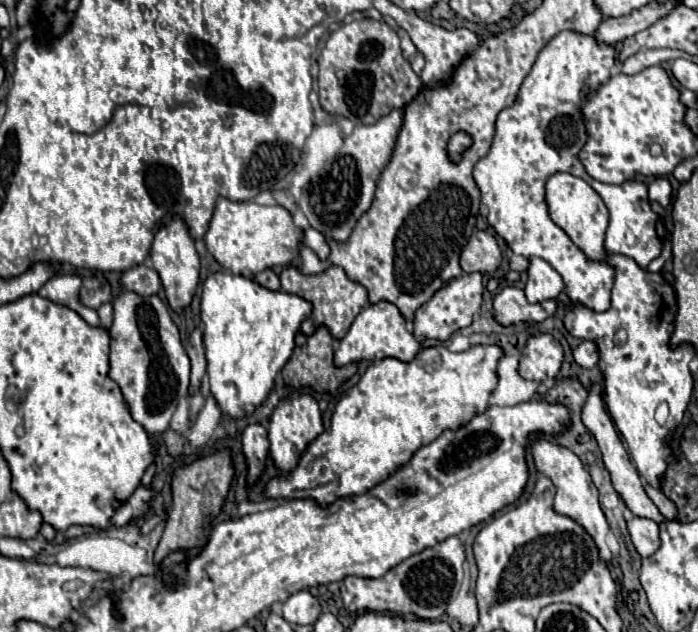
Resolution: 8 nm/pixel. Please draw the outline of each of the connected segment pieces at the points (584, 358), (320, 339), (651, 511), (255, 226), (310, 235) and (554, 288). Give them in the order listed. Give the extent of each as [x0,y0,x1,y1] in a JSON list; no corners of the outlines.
[[574,341,598,369],[282,327,356,393],[582,387,664,523],[204,191,302,275],[304,227,330,259],[524,259,564,303]]

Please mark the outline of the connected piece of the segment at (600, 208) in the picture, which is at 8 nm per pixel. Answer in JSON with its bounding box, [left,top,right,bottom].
[546,173,608,259]

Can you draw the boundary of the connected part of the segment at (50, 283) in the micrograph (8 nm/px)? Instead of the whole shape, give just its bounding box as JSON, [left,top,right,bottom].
[36,275,100,327]

